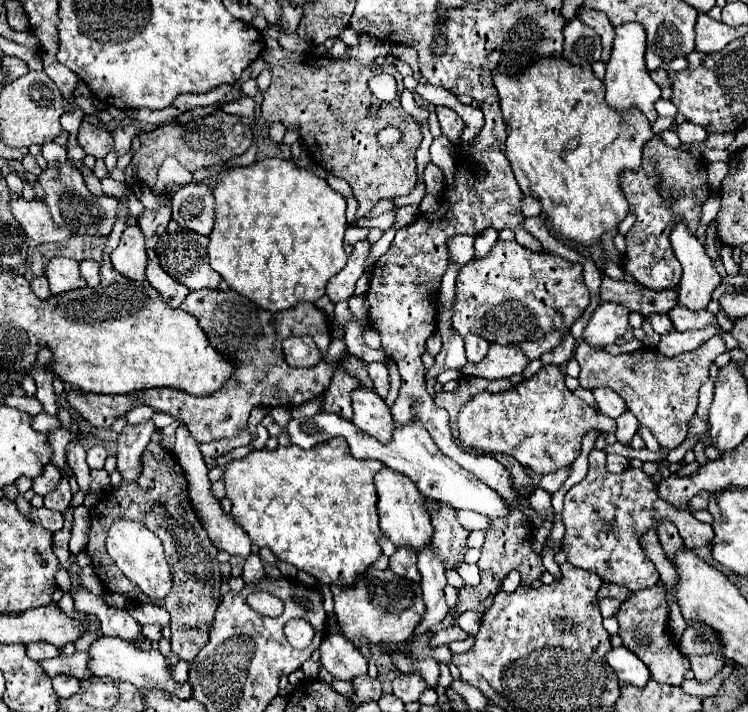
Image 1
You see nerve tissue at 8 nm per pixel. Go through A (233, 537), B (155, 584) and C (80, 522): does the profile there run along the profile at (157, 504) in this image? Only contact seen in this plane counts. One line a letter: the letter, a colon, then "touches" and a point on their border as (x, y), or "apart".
A: touches (191, 501)
B: touches (121, 570)
C: touches (89, 530)

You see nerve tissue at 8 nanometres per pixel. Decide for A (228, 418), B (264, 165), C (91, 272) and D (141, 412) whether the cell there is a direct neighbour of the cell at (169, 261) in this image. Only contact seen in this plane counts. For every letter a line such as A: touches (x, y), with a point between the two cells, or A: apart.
A: touches (204, 288)
B: touches (209, 262)
C: apart
D: apart

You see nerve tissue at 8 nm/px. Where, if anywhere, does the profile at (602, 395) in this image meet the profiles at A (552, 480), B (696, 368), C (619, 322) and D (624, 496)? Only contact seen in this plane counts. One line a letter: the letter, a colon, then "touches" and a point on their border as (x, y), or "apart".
A: apart
B: touches (613, 391)
C: apart
D: apart

